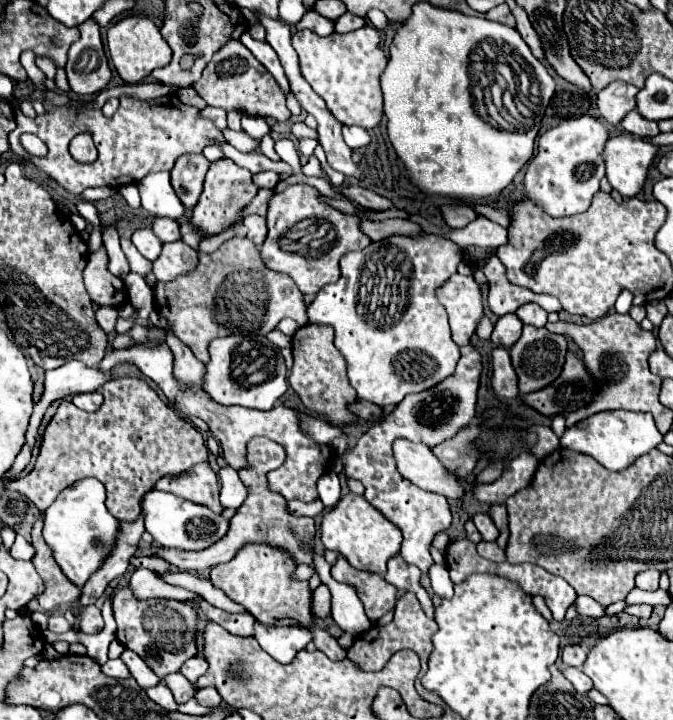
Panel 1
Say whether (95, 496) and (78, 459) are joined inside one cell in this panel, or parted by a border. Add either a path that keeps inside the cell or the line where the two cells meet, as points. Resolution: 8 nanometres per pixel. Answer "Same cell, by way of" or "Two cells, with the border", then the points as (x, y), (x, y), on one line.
Two cells, with the border (43, 513), (53, 504), (53, 501), (55, 501), (63, 489), (77, 481), (95, 478), (105, 486), (105, 505), (111, 512), (111, 515), (119, 521)

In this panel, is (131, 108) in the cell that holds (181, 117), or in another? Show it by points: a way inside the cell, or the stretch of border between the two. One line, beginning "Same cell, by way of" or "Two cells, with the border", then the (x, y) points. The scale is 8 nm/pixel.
Same cell, by way of (156, 113)

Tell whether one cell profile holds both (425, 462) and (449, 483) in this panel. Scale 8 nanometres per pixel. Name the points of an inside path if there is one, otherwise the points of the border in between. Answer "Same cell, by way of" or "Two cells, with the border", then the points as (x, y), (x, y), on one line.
Same cell, by way of (434, 475)

